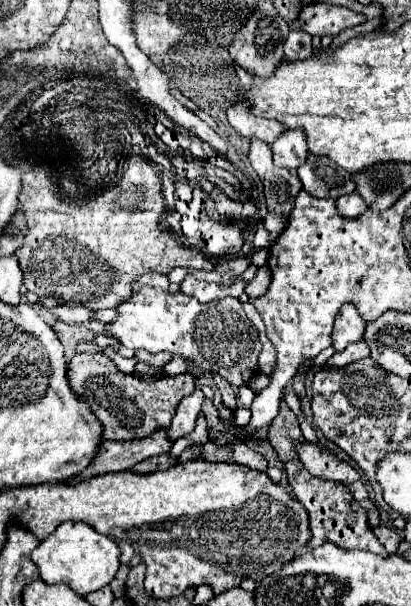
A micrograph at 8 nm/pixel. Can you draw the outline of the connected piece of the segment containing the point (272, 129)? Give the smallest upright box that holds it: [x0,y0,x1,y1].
[227,100,285,144]

